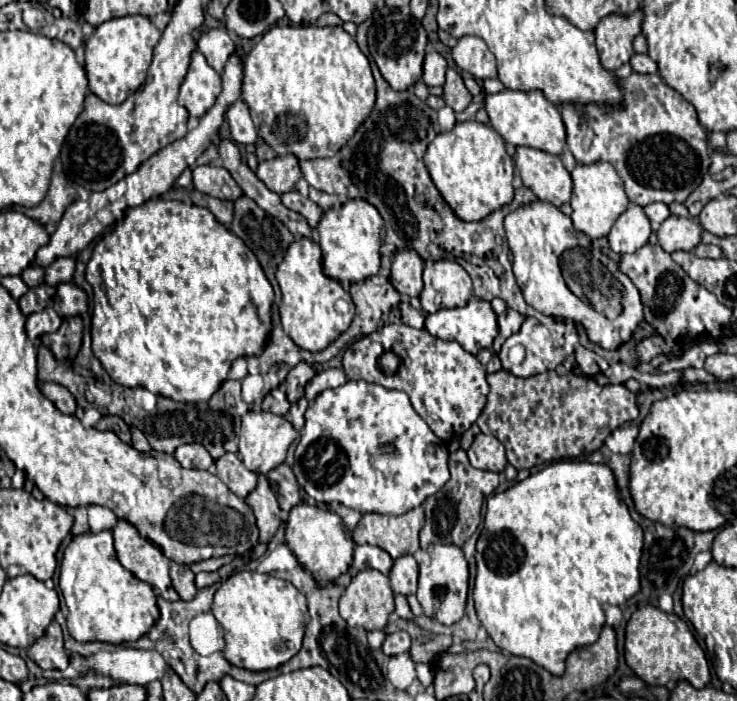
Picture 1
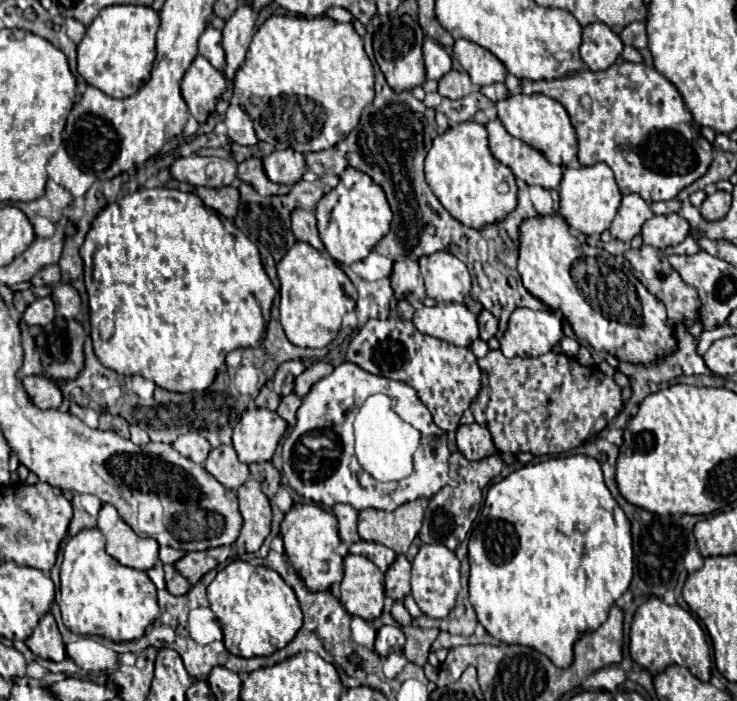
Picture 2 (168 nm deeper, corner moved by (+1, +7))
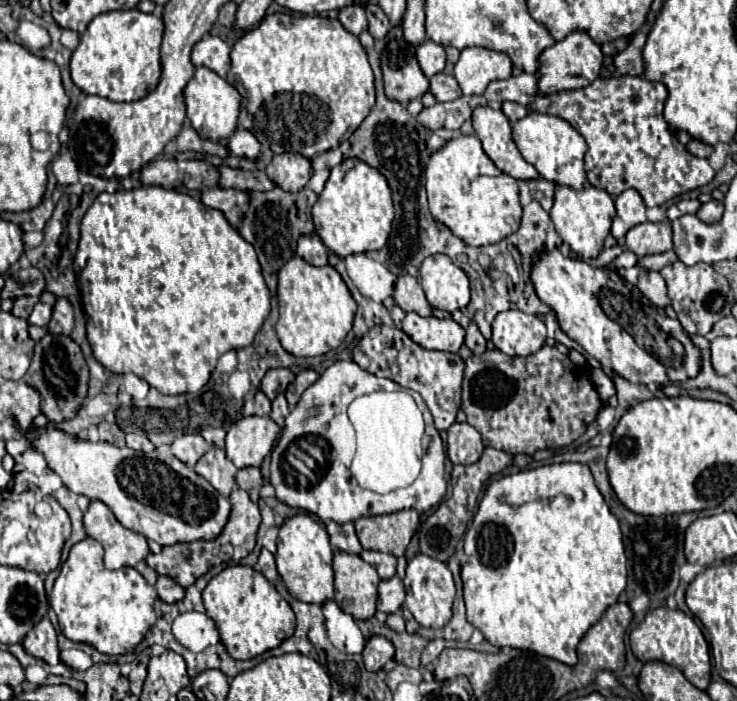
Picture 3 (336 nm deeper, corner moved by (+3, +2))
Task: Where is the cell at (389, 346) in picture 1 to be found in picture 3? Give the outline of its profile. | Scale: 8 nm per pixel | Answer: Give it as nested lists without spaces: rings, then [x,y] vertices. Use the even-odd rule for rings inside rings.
[[[375,325],[369,329],[369,333],[357,343],[353,349],[353,361],[377,375],[387,377],[399,383],[405,389],[417,391],[425,405],[429,407],[435,427],[449,429],[455,423],[455,415],[461,405],[461,381],[463,381],[463,359],[457,353],[445,353],[445,351],[427,351],[413,343],[401,329],[387,327],[387,325]]]

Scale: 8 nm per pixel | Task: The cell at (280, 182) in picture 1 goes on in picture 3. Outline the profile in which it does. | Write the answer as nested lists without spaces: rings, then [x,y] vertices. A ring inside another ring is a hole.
[[[281,153],[267,165],[267,175],[283,191],[299,191],[311,177],[311,163],[299,153]]]

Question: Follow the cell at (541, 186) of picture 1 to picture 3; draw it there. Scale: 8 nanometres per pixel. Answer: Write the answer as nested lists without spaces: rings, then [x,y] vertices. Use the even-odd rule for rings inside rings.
[[[489,105],[477,107],[473,111],[473,129],[481,139],[485,153],[489,159],[507,175],[515,179],[537,179],[539,173],[531,163],[527,163],[513,137],[511,137],[511,121],[505,117],[501,109],[493,109]]]

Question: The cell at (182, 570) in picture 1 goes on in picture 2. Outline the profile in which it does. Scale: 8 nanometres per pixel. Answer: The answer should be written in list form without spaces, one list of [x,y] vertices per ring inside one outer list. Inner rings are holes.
[[[165,564],[165,582],[167,582],[167,590],[173,594],[173,596],[181,596],[181,594],[187,594],[191,590],[191,584],[179,574],[179,570],[173,566],[173,564]]]

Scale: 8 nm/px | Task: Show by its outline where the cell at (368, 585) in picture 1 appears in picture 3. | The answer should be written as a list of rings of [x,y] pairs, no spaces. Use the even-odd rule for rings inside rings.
[[[333,555],[335,571],[335,603],[355,619],[371,619],[377,605],[377,571],[359,555]]]

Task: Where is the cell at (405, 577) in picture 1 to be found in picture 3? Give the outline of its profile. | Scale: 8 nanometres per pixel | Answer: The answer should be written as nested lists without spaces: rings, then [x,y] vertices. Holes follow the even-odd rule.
[[[391,577],[379,583],[379,599],[377,599],[377,611],[383,613],[399,613],[401,605],[405,601],[405,587],[399,577]]]

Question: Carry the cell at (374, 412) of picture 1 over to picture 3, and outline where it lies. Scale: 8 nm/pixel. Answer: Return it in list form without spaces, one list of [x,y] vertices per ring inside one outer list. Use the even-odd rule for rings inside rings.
[[[335,361],[325,373],[305,389],[301,401],[285,419],[285,429],[271,453],[271,485],[275,487],[275,497],[295,509],[317,515],[321,521],[347,523],[359,517],[385,515],[401,509],[417,509],[425,513],[437,507],[447,493],[445,481],[445,449],[439,431],[433,425],[433,417],[417,391],[409,393],[425,417],[425,437],[423,437],[423,469],[415,483],[405,489],[397,489],[385,495],[361,489],[353,475],[349,473],[351,459],[355,455],[355,431],[347,417],[347,407],[353,399],[373,393],[373,391],[405,391],[401,385],[389,379],[375,377],[363,371],[355,361]]]

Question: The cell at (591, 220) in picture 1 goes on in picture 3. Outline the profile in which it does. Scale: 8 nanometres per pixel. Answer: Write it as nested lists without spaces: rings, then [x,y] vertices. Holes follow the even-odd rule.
[[[557,187],[555,191],[555,205],[551,209],[551,221],[555,231],[583,259],[597,257],[603,249],[605,237],[611,233],[611,219],[615,215],[613,199],[597,187],[585,187],[583,191],[575,191],[571,187]]]

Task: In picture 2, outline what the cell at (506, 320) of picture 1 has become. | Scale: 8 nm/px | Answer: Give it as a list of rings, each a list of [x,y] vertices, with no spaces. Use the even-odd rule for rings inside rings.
[[[481,310],[479,312],[479,332],[481,332],[481,340],[491,340],[499,330],[499,320],[495,320],[495,316],[491,316],[491,312]]]

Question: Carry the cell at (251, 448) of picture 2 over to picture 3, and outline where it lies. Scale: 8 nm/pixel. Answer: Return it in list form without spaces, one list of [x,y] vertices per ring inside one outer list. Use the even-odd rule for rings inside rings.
[[[241,417],[227,431],[225,453],[237,469],[261,467],[279,431],[271,417]]]

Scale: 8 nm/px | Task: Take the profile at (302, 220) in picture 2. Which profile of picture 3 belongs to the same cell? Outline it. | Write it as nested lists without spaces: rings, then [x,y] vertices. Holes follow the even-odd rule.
[[[305,235],[299,239],[297,255],[313,267],[323,267],[327,265],[329,249],[323,245],[323,241],[317,235]]]

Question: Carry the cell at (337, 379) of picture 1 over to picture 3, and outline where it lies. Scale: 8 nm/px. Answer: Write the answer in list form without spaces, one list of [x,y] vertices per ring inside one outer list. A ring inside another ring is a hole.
[[[305,369],[305,371],[301,371],[297,377],[295,377],[295,381],[289,385],[289,389],[285,391],[285,395],[287,395],[287,403],[289,403],[289,409],[293,409],[295,405],[297,405],[297,401],[299,401],[299,397],[301,397],[301,393],[309,387],[309,385],[313,385],[315,381],[317,381],[317,373],[313,371],[313,369]]]

